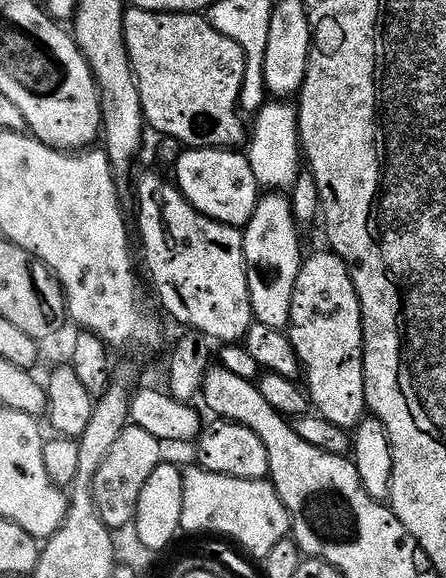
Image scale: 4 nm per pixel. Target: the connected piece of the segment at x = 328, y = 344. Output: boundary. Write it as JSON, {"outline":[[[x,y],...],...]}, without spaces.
{"outline":[[[311,252],[300,259],[285,331],[299,359],[310,407],[329,422],[353,429],[365,412],[361,308],[347,263],[336,252]]]}

